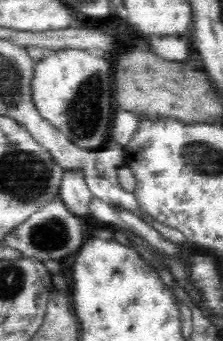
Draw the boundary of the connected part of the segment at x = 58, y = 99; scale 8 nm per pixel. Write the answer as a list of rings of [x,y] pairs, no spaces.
[[[66,48],[47,52],[34,64],[31,96],[36,109],[73,144],[85,150],[100,150],[110,141],[114,113],[114,66],[102,56]]]

